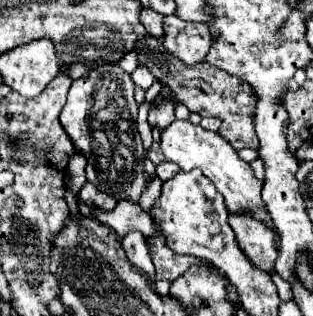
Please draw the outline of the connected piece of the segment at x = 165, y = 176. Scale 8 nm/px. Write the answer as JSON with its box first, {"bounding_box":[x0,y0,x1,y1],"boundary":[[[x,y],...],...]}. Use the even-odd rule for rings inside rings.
{"bounding_box":[156,161,180,181],"boundary":[[[162,161],[158,167],[156,167],[156,175],[162,179],[162,181],[168,181],[172,175],[176,175],[180,171],[180,167],[176,167],[176,163],[170,163],[170,161]]]}

